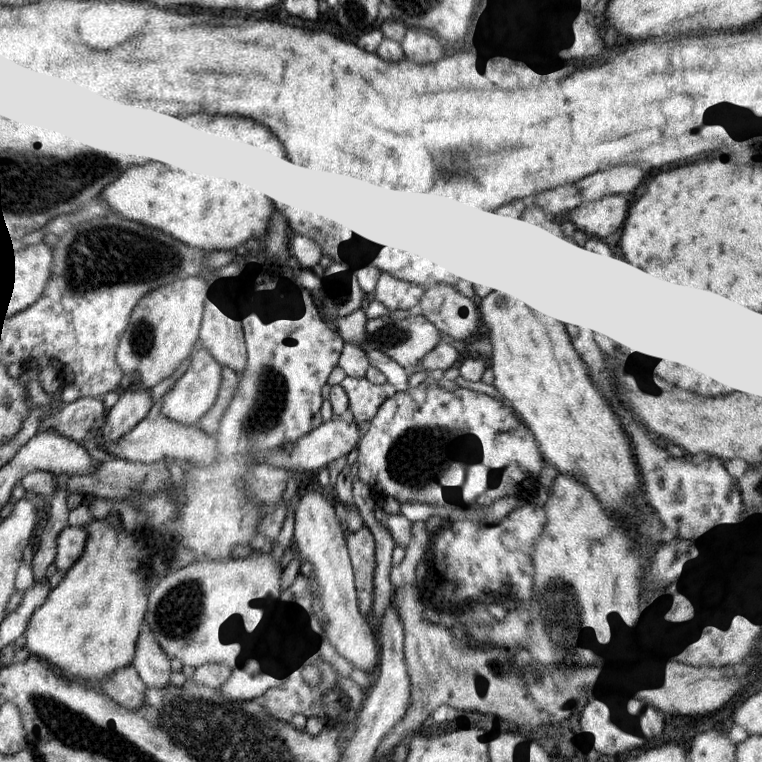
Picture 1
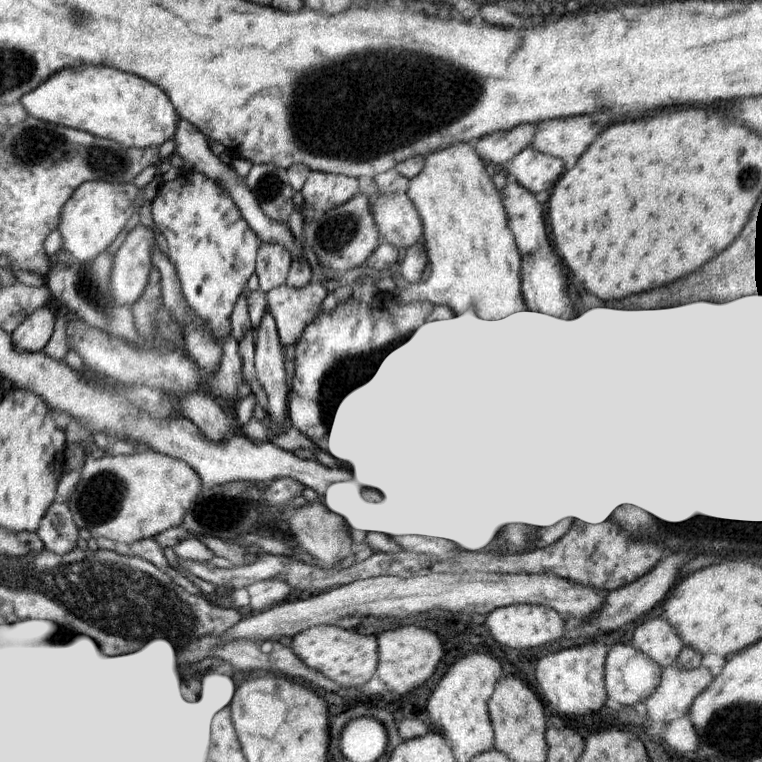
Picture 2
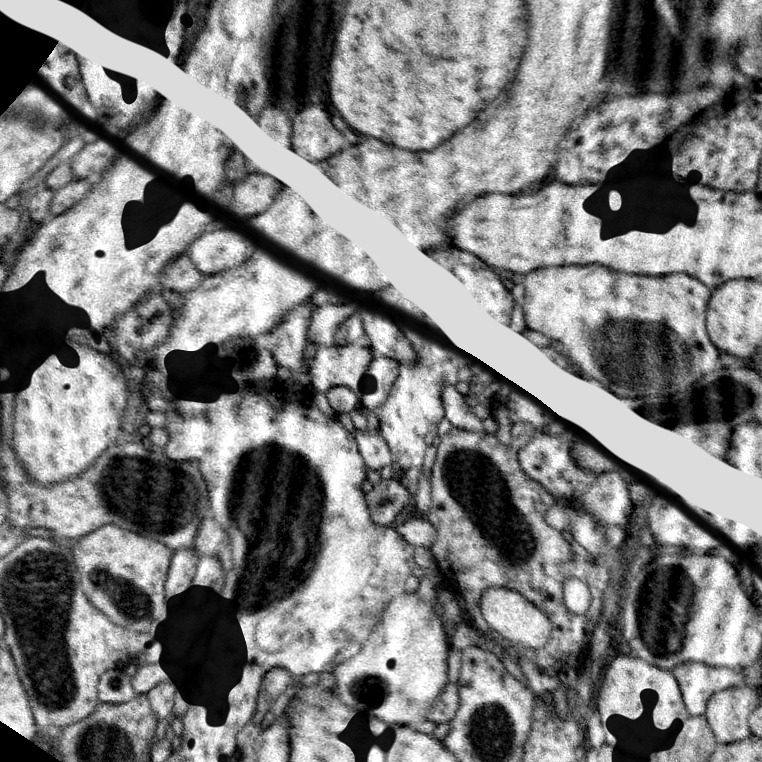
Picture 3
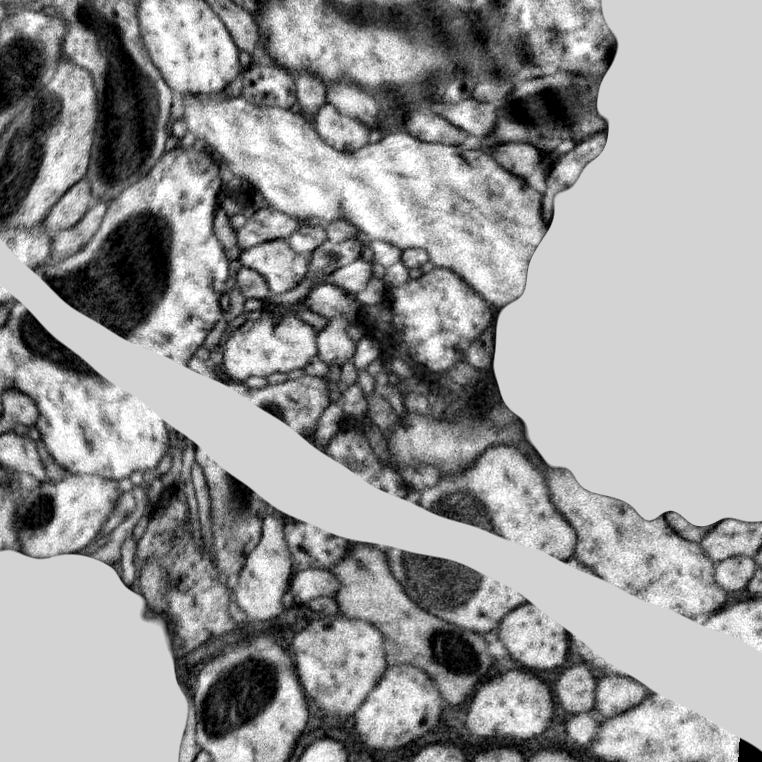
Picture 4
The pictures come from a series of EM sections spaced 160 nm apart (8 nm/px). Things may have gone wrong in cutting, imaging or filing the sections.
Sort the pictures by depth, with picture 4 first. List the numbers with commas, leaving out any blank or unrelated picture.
4, 3, 1, 2

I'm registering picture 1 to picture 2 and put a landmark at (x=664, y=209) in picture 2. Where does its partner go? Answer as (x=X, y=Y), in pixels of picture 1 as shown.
(x=737, y=241)

